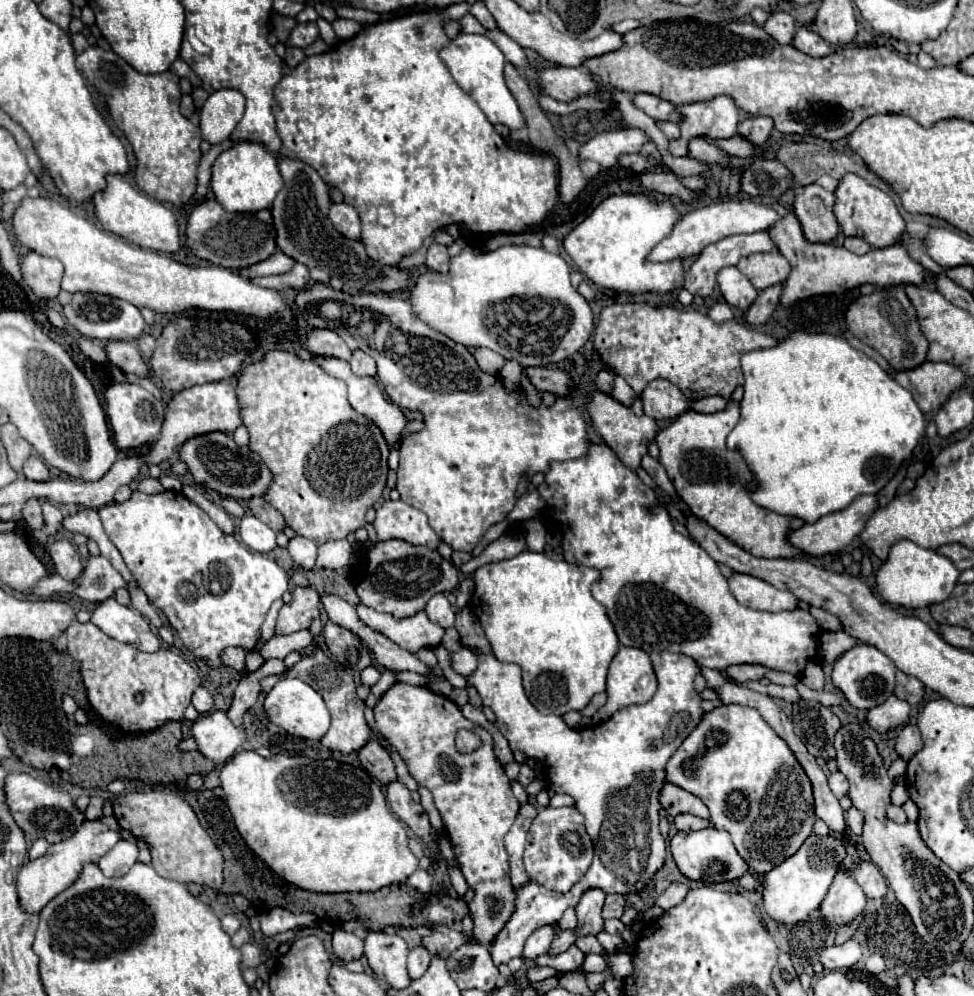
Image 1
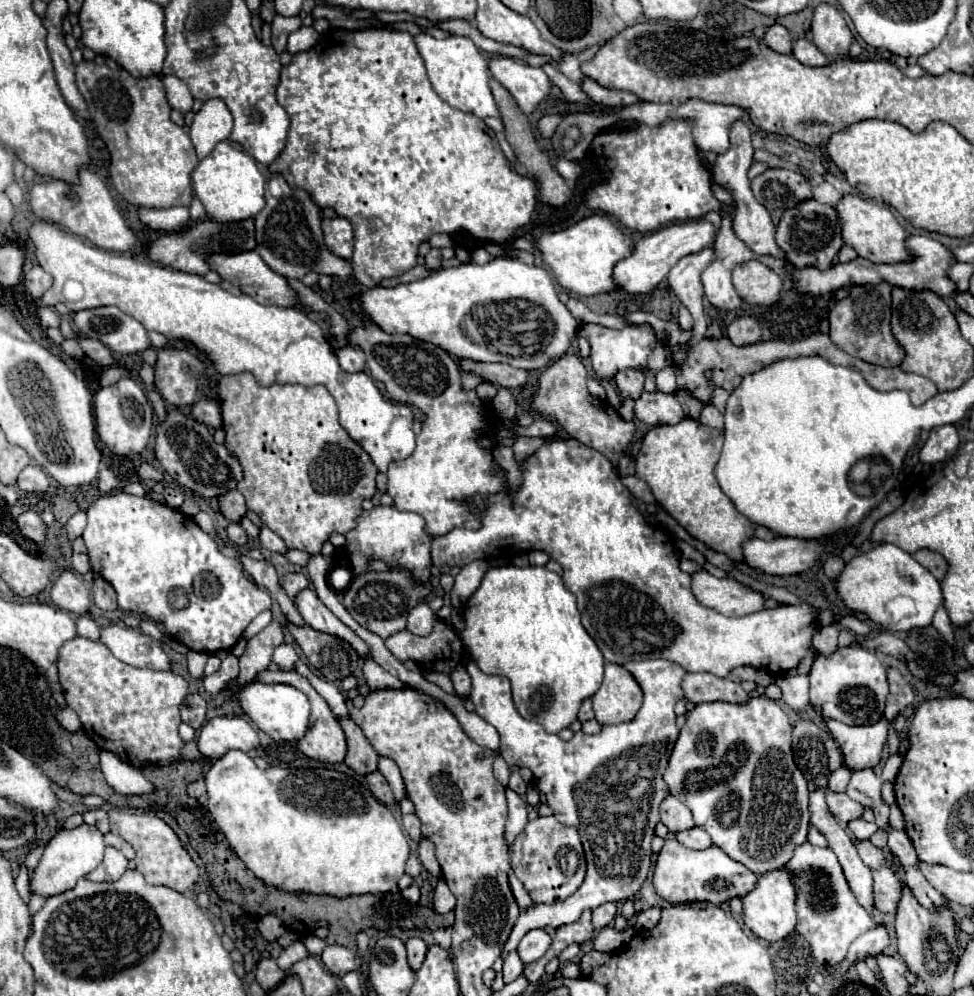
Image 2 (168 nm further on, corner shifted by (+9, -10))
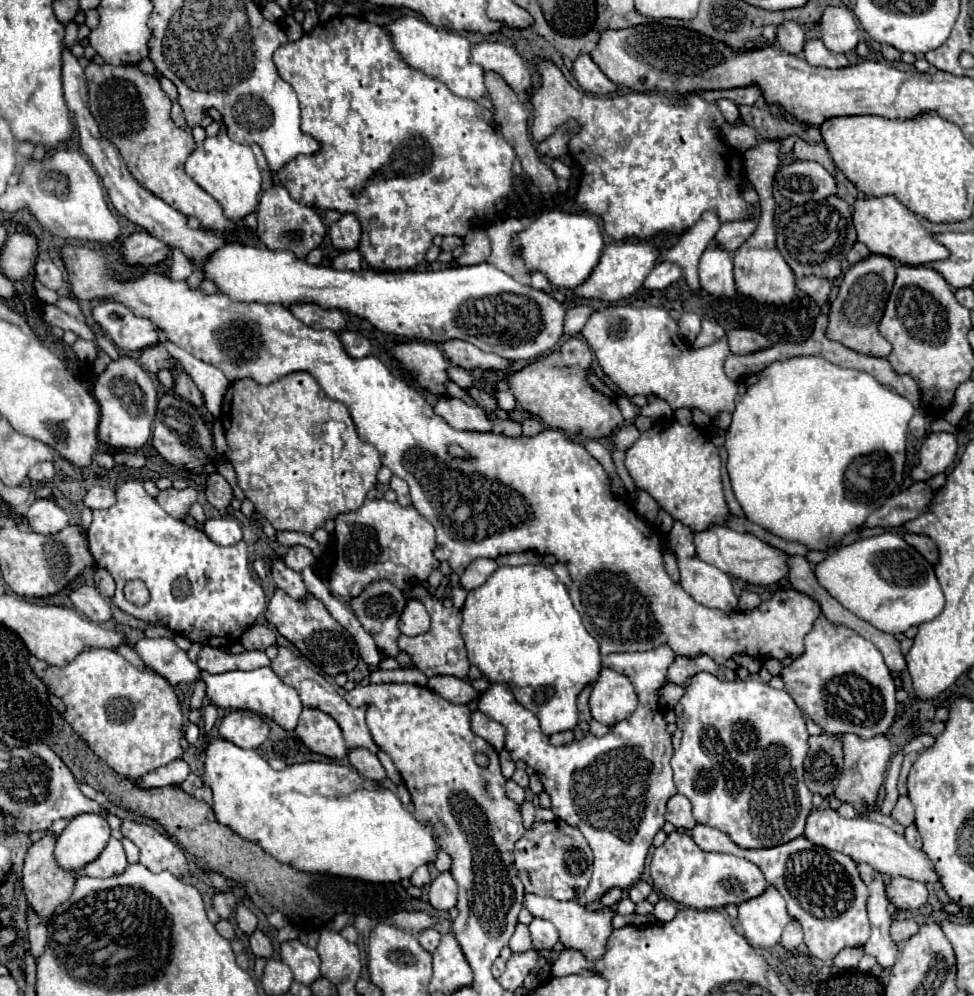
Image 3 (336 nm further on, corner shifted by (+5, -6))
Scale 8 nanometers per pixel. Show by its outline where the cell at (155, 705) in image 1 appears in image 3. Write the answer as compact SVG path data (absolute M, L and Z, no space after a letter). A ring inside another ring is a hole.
M88 648L80 656L76 656L70 664L66 664L64 668L48 666L42 682L48 686L50 694L56 694L64 702L64 706L66 706L66 710L62 714L64 720L118 774L138 780L138 778L146 776L148 772L182 756L184 750L180 746L180 738L182 738L184 716L182 716L180 702L178 702L174 688L170 686L170 682L166 678L162 678L158 674L140 672L130 662L126 662L116 650Z

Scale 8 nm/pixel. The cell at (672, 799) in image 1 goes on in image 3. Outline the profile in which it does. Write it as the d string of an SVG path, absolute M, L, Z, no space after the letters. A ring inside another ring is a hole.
M676 794L668 800L666 808L666 820L672 822L680 830L692 830L696 826L696 820L692 816L692 806L690 800L682 794Z

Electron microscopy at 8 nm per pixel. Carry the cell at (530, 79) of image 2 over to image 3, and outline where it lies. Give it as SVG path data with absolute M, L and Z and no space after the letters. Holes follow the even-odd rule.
M500 42L472 44L470 60L472 64L482 66L484 70L500 74L516 94L524 94L532 86L532 74L512 46Z

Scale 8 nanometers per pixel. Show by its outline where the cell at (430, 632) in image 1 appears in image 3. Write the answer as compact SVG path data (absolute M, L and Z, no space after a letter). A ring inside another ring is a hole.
M416 586L416 588L409 588L407 595L410 598L422 600L424 606L428 606L428 614L430 614L431 624L430 630L426 634L420 634L420 636L400 636L398 640L398 646L400 650L404 650L406 654L410 654L414 666L424 672L428 678L432 676L438 676L438 674L452 674L456 678L466 678L468 676L468 668L470 668L470 662L468 662L468 656L466 656L466 648L464 648L464 642L462 642L462 636L460 636L460 624L462 624L462 614L458 608L446 608L444 604L432 598L428 592L424 592L426 588L424 586ZM448 650L456 650L456 654L460 656L460 660L450 666L446 662L446 652Z

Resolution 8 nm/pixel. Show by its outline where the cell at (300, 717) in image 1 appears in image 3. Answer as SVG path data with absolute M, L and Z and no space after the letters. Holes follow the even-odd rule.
M256 668L256 670L230 670L222 674L202 672L200 680L206 684L208 700L218 708L242 708L258 712L286 730L294 730L298 724L298 716L302 712L300 696L294 688L286 686L272 668Z

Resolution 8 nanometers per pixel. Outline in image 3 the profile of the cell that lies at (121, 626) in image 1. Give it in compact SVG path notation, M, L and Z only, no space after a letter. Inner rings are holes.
M144 638L134 648L148 666L152 666L158 674L162 674L174 686L196 682L200 676L198 664L192 662L188 654L176 646L174 640Z

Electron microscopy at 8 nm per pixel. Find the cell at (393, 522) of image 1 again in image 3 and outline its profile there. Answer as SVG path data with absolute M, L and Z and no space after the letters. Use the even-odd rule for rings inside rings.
M384 498L364 500L356 512L336 516L334 524L336 560L328 576L328 586L334 596L360 596L372 580L392 580L396 588L406 592L414 584L424 584L432 570L440 566L434 558L434 528L412 506L400 506Z

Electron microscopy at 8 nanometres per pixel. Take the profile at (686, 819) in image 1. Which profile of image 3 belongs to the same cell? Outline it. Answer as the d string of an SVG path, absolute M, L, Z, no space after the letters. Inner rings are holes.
M696 824L692 828L694 842L706 852L724 852L746 858L754 862L766 876L768 884L774 886L786 900L788 914L800 922L804 930L804 944L810 954L828 962L842 948L864 946L870 936L870 922L866 912L868 888L860 880L856 862L840 852L820 848L806 840L804 836L790 840L788 844L778 844L772 848L740 848L730 840L728 834L718 828Z

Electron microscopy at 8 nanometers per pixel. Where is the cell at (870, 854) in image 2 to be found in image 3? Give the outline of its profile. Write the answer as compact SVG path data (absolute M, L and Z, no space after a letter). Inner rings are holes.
M814 808L806 820L804 838L812 840L816 846L842 852L850 856L854 862L866 862L882 876L906 876L918 882L936 882L938 876L934 872L932 862L926 858L926 854L918 848L912 848L902 836L898 836L894 830L886 828L884 824L864 820L864 818L842 818L832 808Z

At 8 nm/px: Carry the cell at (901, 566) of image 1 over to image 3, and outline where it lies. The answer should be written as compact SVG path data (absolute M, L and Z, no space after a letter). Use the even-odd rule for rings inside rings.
M884 532L870 538L858 538L848 546L830 550L828 558L816 564L814 576L818 584L832 598L836 598L846 610L850 610L854 616L862 618L864 622L888 634L902 634L910 626L918 626L922 622L934 620L944 608L944 594L934 576L932 564L916 548L912 548L900 534L894 532Z

